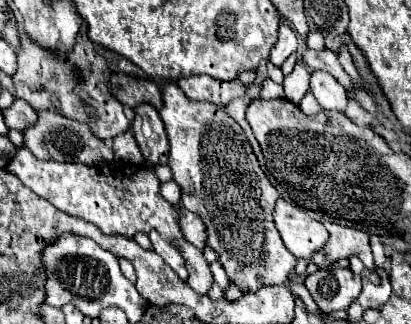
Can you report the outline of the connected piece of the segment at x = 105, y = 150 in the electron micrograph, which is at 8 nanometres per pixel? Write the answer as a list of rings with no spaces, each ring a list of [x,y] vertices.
[[[38,112],[38,122],[24,130],[26,140],[24,146],[40,160],[56,160],[56,162],[82,162],[88,166],[102,166],[112,162],[112,148],[108,148],[100,138],[84,126],[84,122],[76,122],[72,118],[66,118],[58,112]]]

